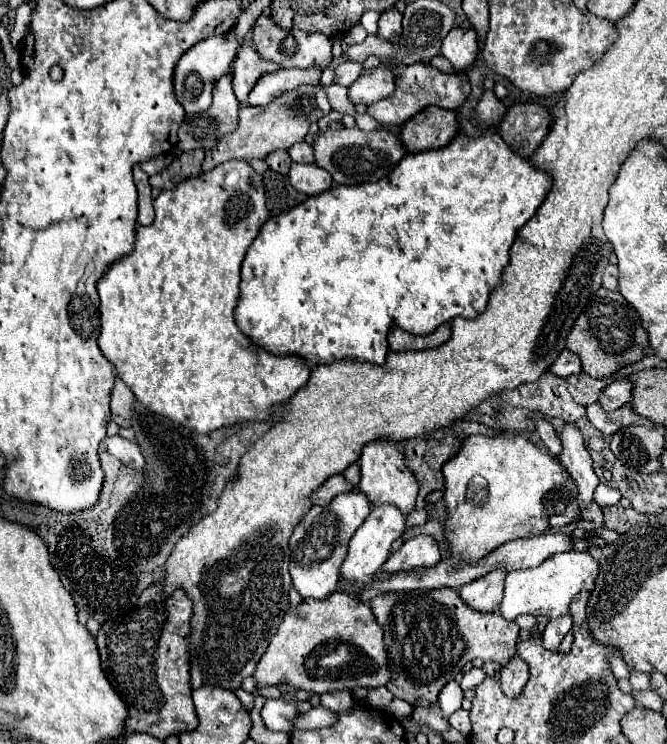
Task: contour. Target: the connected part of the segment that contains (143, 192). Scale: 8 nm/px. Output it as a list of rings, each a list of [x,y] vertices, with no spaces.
[[[135,165],[135,167],[133,167],[133,177],[135,177],[137,193],[139,193],[139,199],[137,199],[137,223],[139,223],[139,225],[151,225],[155,213],[153,213],[153,193],[151,193],[151,185],[147,183],[149,175],[147,175],[139,165]]]

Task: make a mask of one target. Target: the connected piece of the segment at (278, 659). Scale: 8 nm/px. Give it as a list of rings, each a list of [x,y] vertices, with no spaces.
[[[335,591],[325,599],[303,599],[295,609],[285,613],[253,677],[259,687],[287,683],[317,695],[357,687],[373,689],[389,681],[385,661],[383,631],[369,605],[345,591]]]

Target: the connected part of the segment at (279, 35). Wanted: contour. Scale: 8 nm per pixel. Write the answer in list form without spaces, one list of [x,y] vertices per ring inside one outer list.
[[[261,15],[255,23],[255,29],[253,29],[253,41],[255,41],[255,47],[259,51],[259,55],[263,59],[269,59],[269,61],[275,61],[283,67],[299,67],[299,69],[307,69],[307,67],[319,67],[323,65],[323,69],[331,63],[333,55],[331,55],[331,41],[327,35],[323,33],[305,33],[301,29],[281,29],[279,25],[275,25],[269,17]]]

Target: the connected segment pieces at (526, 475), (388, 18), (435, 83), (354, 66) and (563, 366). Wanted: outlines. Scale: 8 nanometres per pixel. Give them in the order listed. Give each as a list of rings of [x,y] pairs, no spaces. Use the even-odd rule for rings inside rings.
[[[503,431],[495,437],[471,435],[463,441],[459,453],[443,465],[445,475],[445,503],[449,519],[445,523],[445,535],[451,545],[451,555],[461,555],[467,561],[479,561],[499,545],[541,535],[547,529],[551,515],[565,513],[565,507],[577,489],[575,481],[567,477],[565,467],[547,447],[539,447],[529,433]]]
[[[389,9],[389,11],[381,13],[379,31],[377,31],[377,35],[381,35],[381,39],[387,39],[393,45],[399,45],[401,29],[403,29],[401,27],[401,13],[397,9]]]
[[[429,63],[403,65],[398,67],[395,73],[397,73],[397,79],[395,79],[393,95],[367,107],[367,113],[383,127],[403,125],[407,119],[411,119],[415,113],[419,113],[429,105],[437,105],[441,109],[457,109],[463,105],[463,101],[469,95],[469,79],[465,73],[461,73],[461,81],[459,81],[457,73],[441,73]]]
[[[343,61],[335,67],[335,73],[337,73],[337,81],[339,85],[343,87],[349,87],[353,81],[357,81],[357,77],[361,75],[363,71],[363,63],[357,63],[357,61]]]
[[[565,349],[565,351],[557,357],[557,361],[551,365],[551,373],[555,373],[557,377],[577,375],[577,373],[581,373],[581,359],[579,359],[573,351]]]

